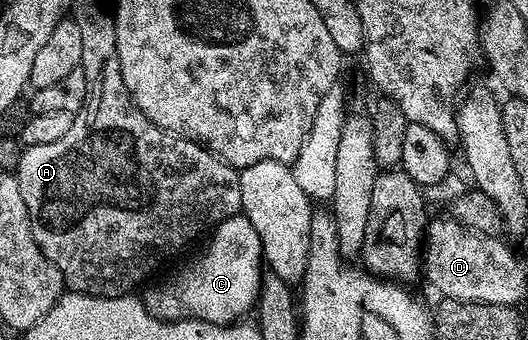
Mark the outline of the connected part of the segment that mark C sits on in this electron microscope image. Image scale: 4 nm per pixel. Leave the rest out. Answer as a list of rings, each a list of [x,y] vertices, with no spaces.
[[[243,214],[226,218],[212,229],[208,245],[169,280],[142,296],[148,312],[160,320],[201,320],[211,324],[237,323],[257,307],[262,279],[262,253],[258,230]]]

